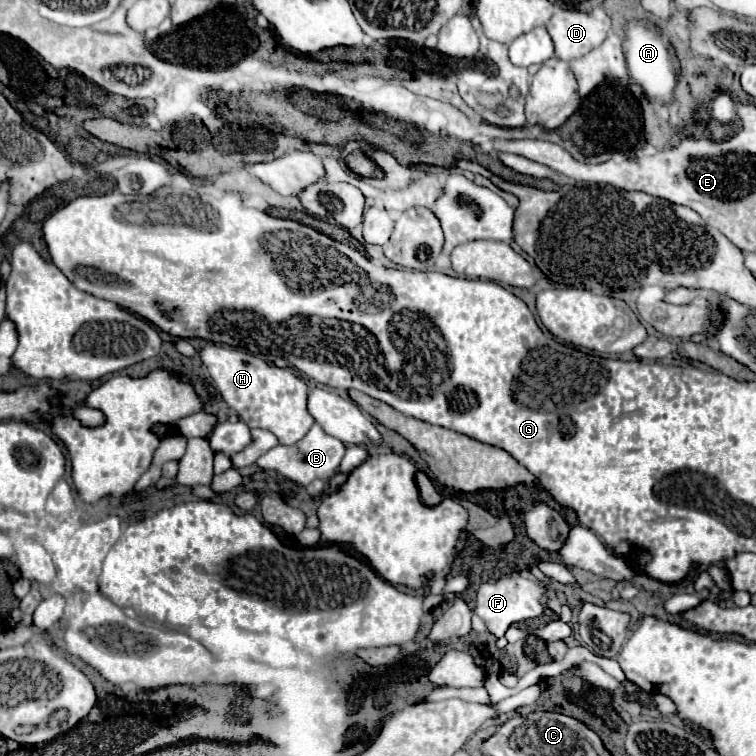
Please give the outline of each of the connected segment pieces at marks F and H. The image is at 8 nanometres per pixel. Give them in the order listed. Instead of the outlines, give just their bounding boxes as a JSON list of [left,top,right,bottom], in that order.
[[475,571,545,637],[199,345,315,445]]

